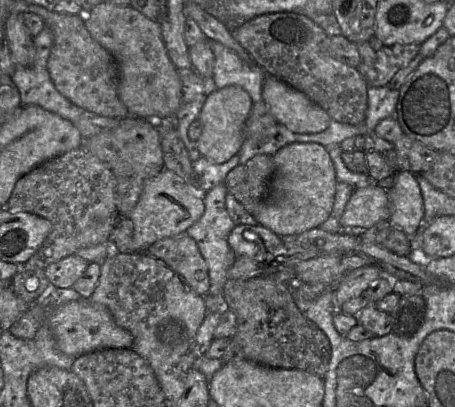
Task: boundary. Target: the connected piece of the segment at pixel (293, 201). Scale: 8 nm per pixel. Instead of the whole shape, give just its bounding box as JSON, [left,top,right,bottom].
[252,142,336,236]

